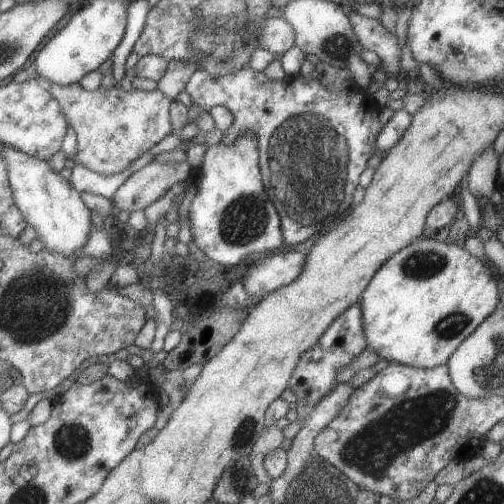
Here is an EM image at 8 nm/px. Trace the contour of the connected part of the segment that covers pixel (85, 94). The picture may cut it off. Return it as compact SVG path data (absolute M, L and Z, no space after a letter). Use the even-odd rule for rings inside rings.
M39 79L39 82L55 97L68 126L75 131L74 164L84 166L101 176L126 169L143 152L173 132L169 114L171 101L157 88L152 91L134 88L123 91L119 86L113 86L109 90L99 86L87 91L79 83L63 86L47 79Z

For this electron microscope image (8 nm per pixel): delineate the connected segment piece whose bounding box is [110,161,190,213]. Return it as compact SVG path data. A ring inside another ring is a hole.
M151 161L133 171L110 198L115 212L142 211L173 184L189 179L190 167L184 163Z

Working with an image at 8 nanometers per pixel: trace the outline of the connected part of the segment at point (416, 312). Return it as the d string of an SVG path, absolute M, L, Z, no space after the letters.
M429 233L423 237L414 240L411 244L400 248L394 252L380 267L375 271L367 286L363 289L359 298L359 308L361 315L361 322L363 327L363 336L365 348L373 350L379 358L383 358L387 362L399 363L413 368L430 369L437 365L442 365L447 362L451 353L461 344L461 341L478 327L478 324L489 314L494 311L494 308L501 302L501 294L499 292L500 286L498 276L493 274L492 267L484 261L479 261L476 257L471 255L468 251L461 247L461 244L455 241L442 243L431 239Z

